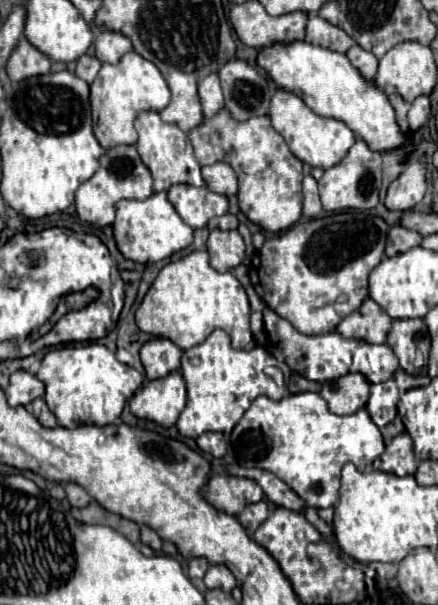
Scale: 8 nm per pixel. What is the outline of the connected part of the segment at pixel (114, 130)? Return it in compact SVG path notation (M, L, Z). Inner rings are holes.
M127 52L119 64L103 64L97 80L91 84L91 112L93 112L93 132L103 148L113 148L117 144L135 144L135 118L139 112L159 112L171 100L169 86L159 72L159 68L139 56L137 52Z

